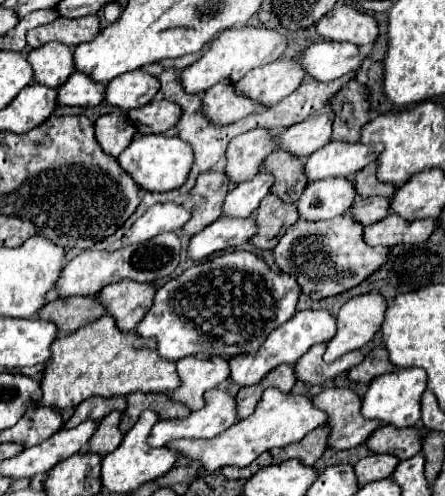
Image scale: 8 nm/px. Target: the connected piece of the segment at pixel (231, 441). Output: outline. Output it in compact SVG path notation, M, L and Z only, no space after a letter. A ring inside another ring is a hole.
M269 388L263 392L263 398L255 412L245 418L235 422L231 428L225 432L207 438L207 440L177 440L171 442L169 448L179 450L183 456L197 460L207 472L215 472L217 468L223 466L249 466L257 456L271 448L281 448L289 446L293 442L299 442L305 438L307 432L323 426L327 422L327 414L319 408L313 406L313 400L303 396L303 394L291 394L291 392L281 392L279 388Z

